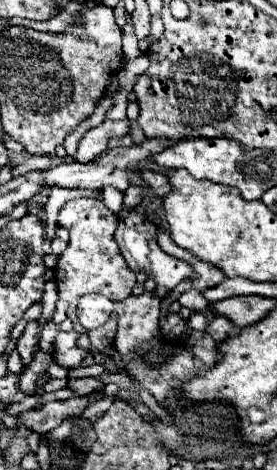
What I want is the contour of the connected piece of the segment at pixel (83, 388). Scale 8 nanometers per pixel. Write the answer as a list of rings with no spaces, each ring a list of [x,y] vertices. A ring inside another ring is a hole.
[[[86,377],[86,379],[70,379],[70,381],[68,381],[68,387],[70,387],[72,391],[76,391],[78,395],[88,395],[88,393],[92,393],[92,391],[96,391],[96,389],[102,389],[104,383],[102,383],[100,379]]]

